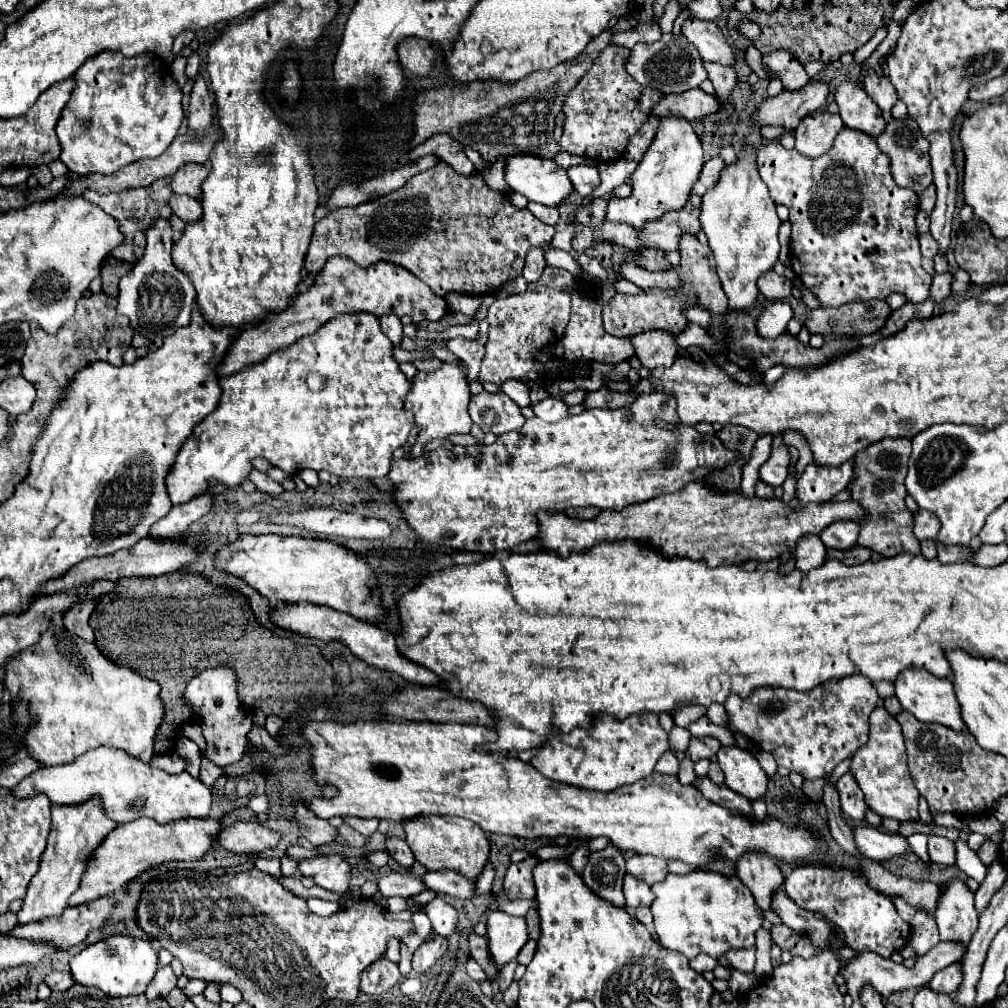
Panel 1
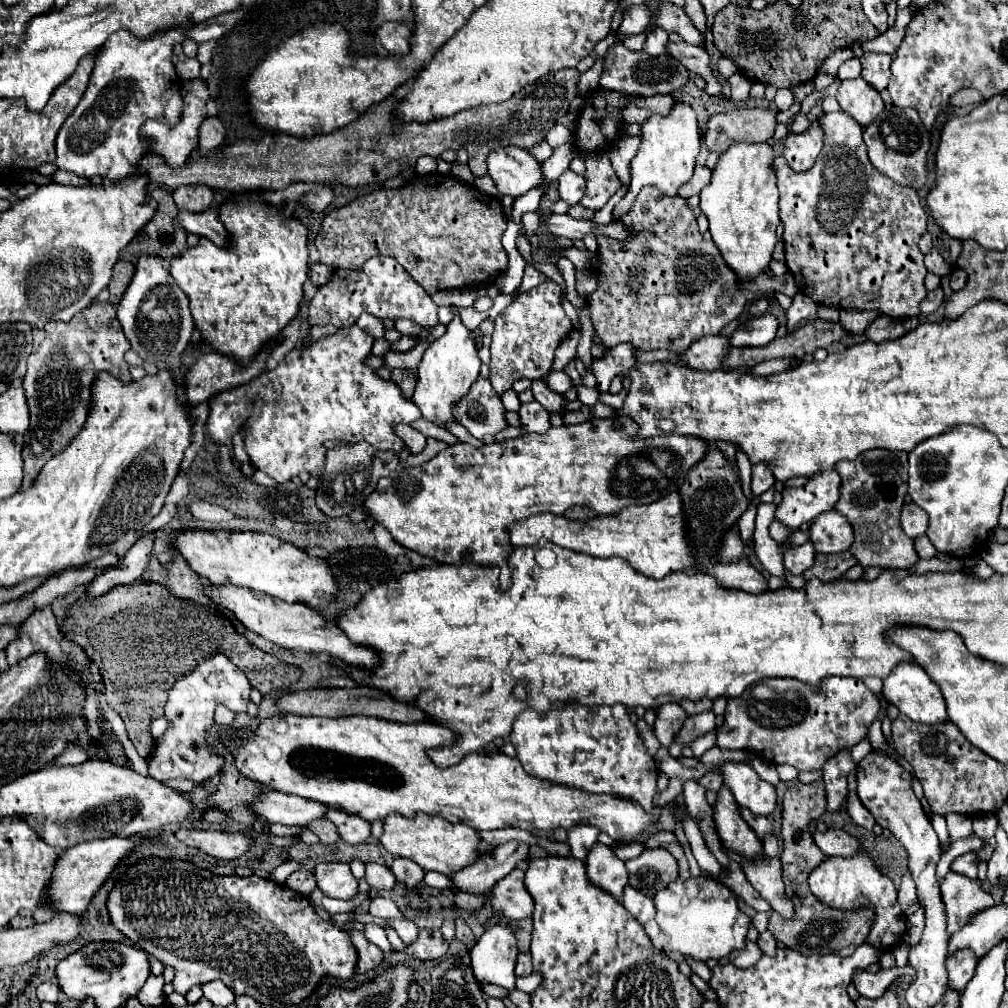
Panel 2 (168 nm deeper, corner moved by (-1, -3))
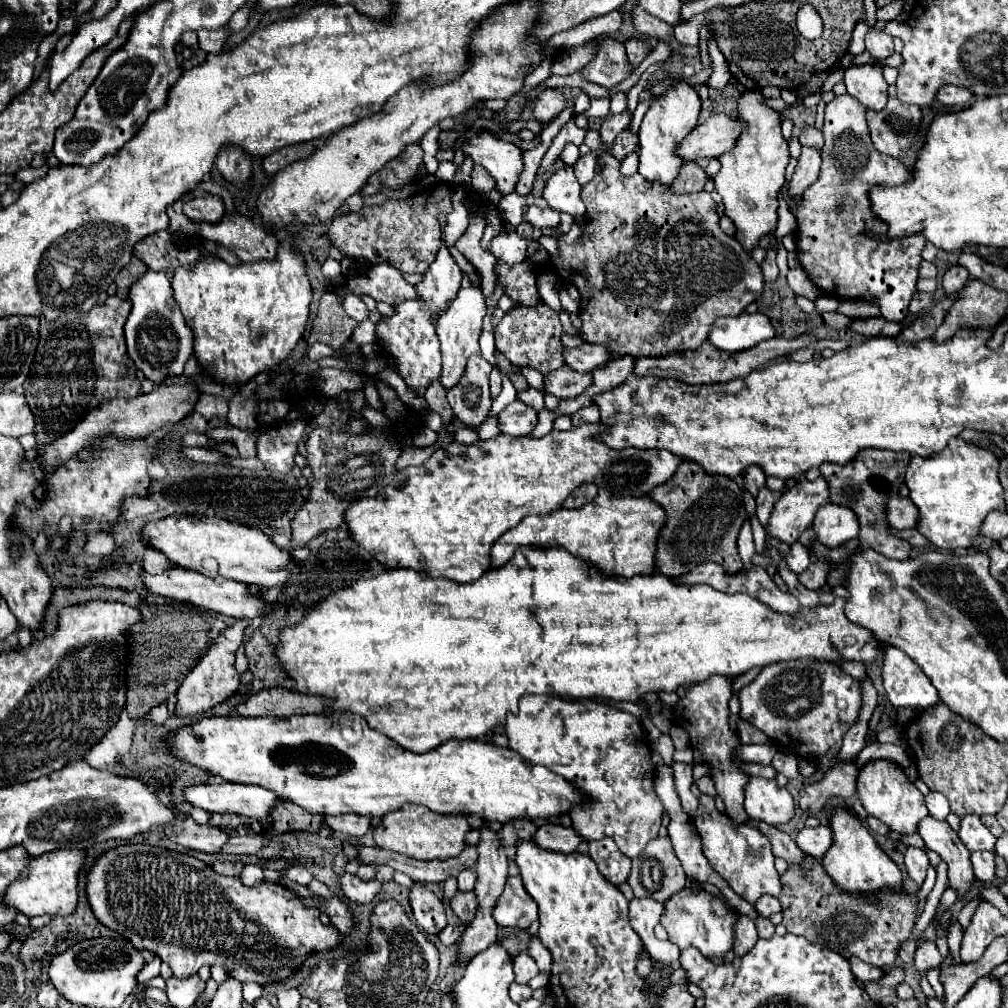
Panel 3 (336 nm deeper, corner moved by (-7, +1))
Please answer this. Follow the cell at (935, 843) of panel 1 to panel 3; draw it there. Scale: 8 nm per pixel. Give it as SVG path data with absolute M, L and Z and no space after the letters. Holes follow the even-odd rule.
M972 852L974 874L982 882L994 882L996 878L996 854L994 852Z

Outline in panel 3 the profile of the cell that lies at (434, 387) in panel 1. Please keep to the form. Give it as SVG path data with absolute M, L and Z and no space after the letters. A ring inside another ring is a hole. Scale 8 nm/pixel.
M464 274L456 300L448 306L448 312L438 318L438 326L436 326L436 336L438 336L440 348L442 348L442 378L440 378L440 384L446 390L452 388L460 380L460 376L466 368L466 360L472 354L480 354L478 336L482 332L482 318L484 316L486 316L486 300L484 300L482 288L474 286L470 282L470 278Z

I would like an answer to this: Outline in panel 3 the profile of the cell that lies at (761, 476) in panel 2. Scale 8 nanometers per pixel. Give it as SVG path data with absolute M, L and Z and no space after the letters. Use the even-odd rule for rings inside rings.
M758 466L746 468L742 472L742 488L748 490L752 496L756 496L762 486L766 486L766 476L764 476L764 472Z

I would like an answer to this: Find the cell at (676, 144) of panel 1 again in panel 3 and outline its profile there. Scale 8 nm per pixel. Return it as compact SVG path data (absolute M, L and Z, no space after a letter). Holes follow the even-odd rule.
M686 82L672 84L662 96L652 100L652 104L642 120L642 126L638 130L638 138L640 138L640 168L638 168L638 172L646 180L670 184L678 176L682 160L676 156L674 150L680 144L680 140L684 136L688 136L688 132L692 132L692 128L696 126L700 106L702 106L702 100L700 100L698 92Z

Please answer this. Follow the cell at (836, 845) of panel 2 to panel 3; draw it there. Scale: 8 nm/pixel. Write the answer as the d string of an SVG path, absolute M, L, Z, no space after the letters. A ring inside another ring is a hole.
M828 826L802 828L796 836L796 844L804 854L810 854L816 860L822 860L822 856L832 844L832 830Z

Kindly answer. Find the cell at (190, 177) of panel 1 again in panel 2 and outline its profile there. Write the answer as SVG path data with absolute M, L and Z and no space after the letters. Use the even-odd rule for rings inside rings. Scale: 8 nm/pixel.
M194 184L194 186L178 186L172 192L174 202L180 210L190 210L190 212L204 212L212 202L212 190L204 184Z

